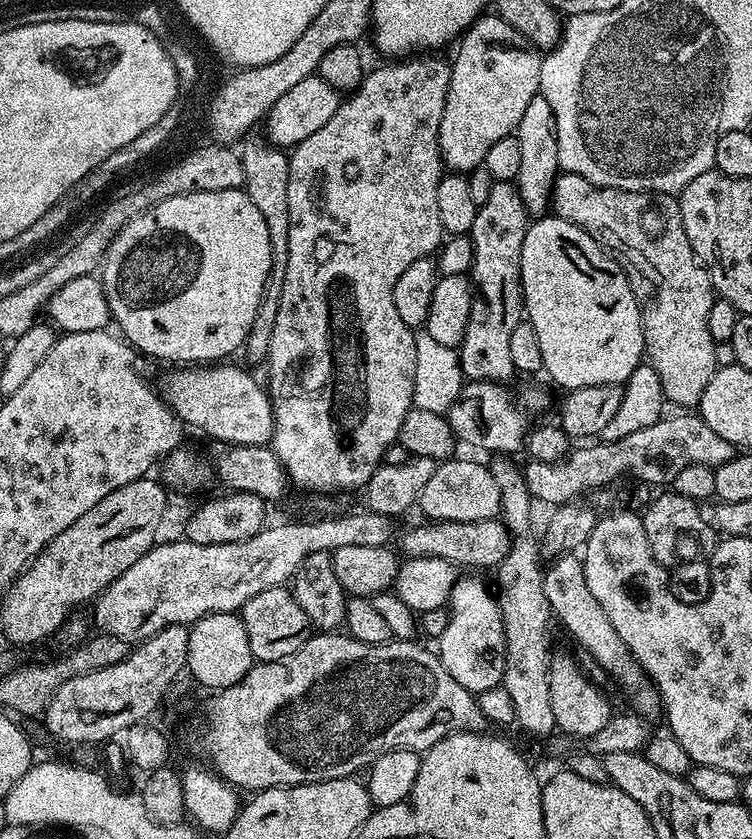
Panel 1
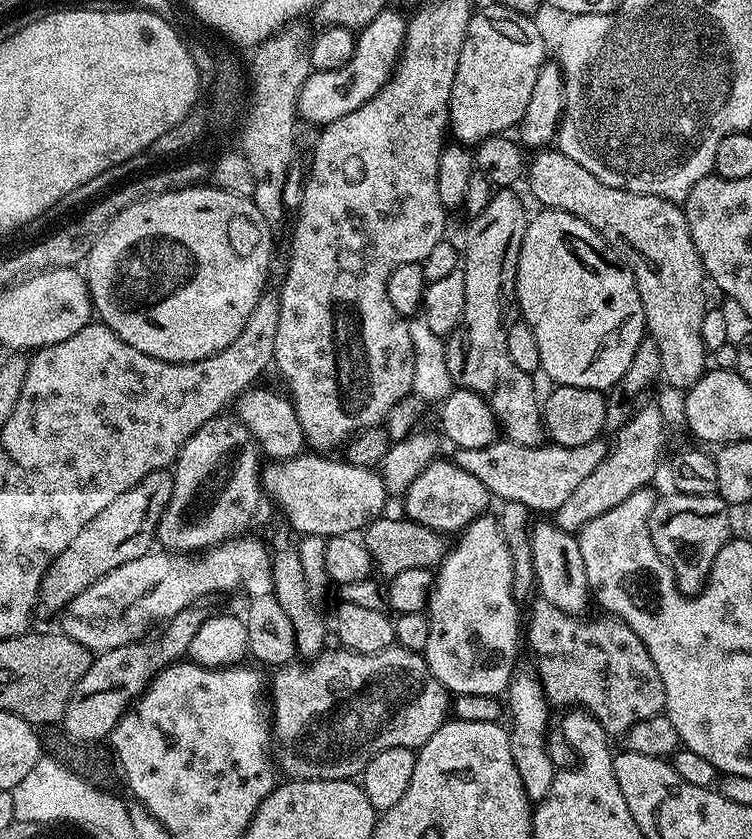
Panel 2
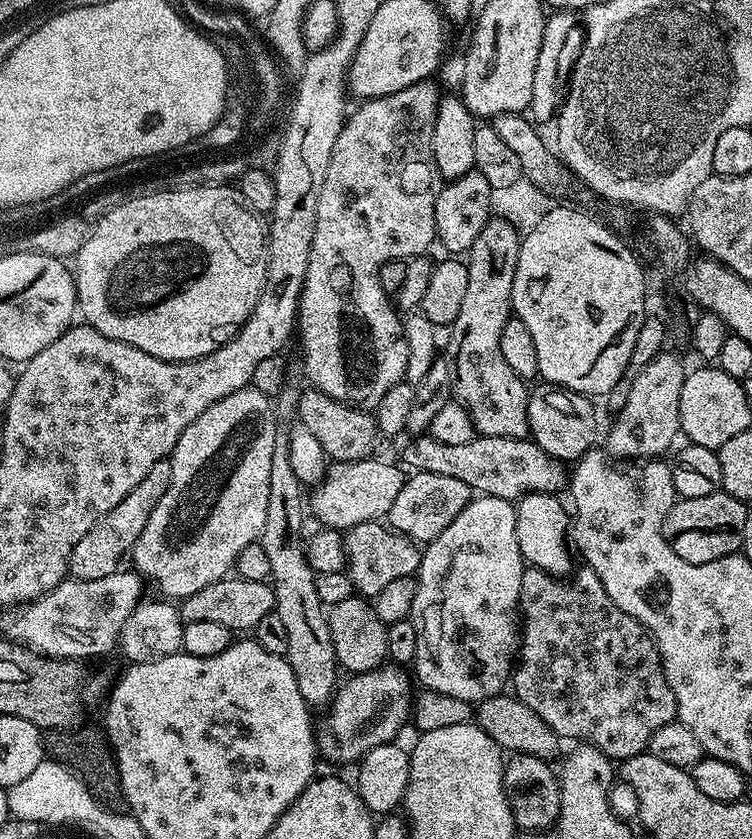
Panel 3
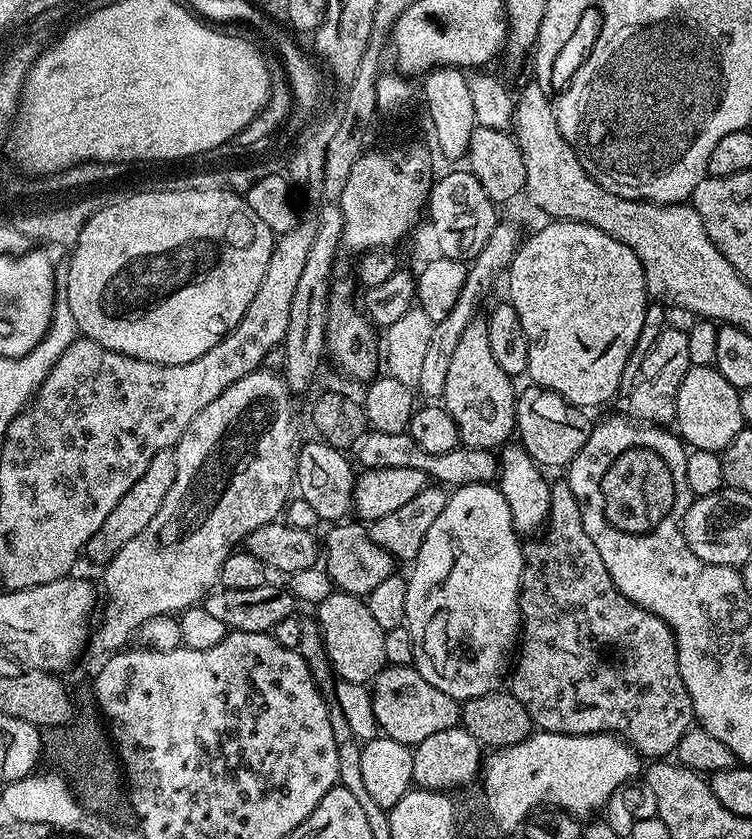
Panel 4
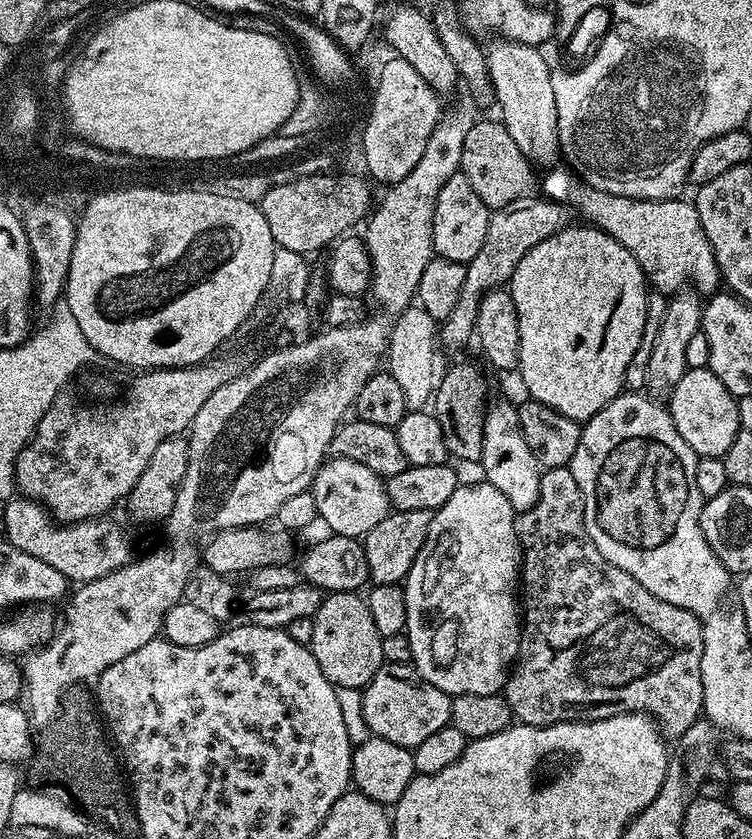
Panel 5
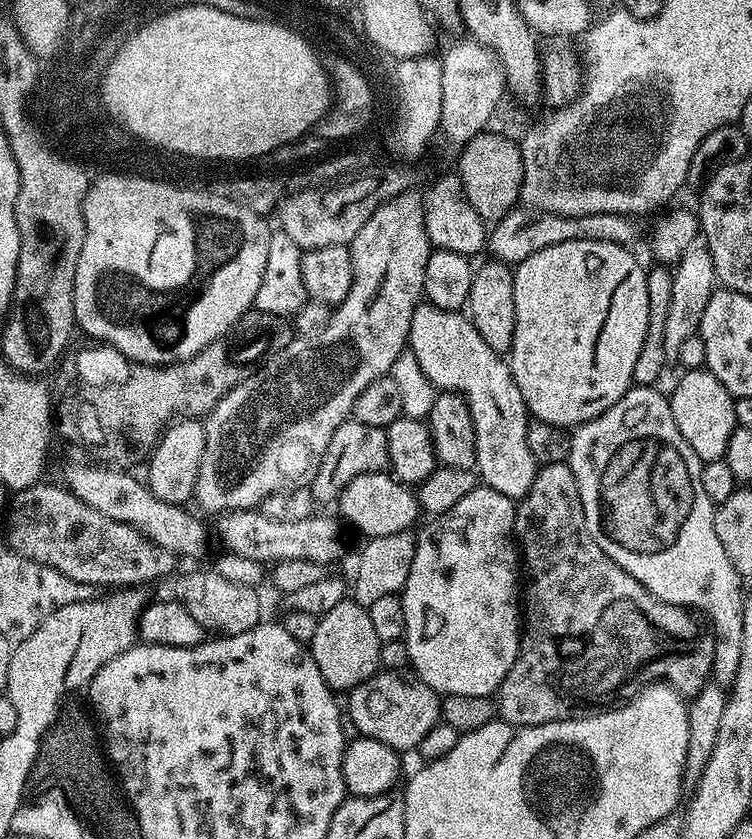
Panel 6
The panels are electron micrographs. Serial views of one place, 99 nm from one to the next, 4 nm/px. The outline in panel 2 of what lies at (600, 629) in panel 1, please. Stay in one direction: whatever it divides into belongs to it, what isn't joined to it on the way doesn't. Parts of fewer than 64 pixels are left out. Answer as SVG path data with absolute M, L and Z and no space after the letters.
M544 518L541 524L533 523L530 528L530 548L532 550L532 565L536 575L535 587L539 595L550 601L558 610L579 615L588 604L590 593L586 566L582 562L580 541L573 533L559 528L551 519Z

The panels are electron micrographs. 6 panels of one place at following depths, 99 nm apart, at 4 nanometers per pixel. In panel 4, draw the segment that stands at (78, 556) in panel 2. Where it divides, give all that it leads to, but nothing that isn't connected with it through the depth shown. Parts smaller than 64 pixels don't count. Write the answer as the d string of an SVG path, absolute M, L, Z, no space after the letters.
M167 448L154 454L154 462L150 462L143 478L134 482L134 486L130 486L130 490L126 490L122 502L118 502L118 506L114 506L114 510L110 510L110 515L106 517L106 522L102 522L98 534L94 534L88 539L86 556L89 556L97 566L103 566L114 558L114 554L118 550L122 550L122 546L126 546L126 542L130 542L130 538L142 534L142 530L146 530L146 525L150 523L150 518L154 518L154 514L158 514L158 506L162 506L166 494L170 494L170 486L174 486L175 473L176 454L173 449Z

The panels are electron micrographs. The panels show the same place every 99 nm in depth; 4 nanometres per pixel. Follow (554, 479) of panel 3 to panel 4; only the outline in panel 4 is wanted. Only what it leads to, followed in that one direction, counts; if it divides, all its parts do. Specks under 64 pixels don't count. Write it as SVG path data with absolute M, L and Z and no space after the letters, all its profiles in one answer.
M368 430L364 436L355 443L354 453L355 452L355 463L359 465L361 469L393 468L394 470L422 470L433 481L439 482L444 486L449 486L448 484L452 484L451 486L459 486L461 484L486 484L495 481L498 476L498 456L495 451L486 448L466 448L461 446L450 450L450 454L426 454L426 450L422 450L422 446L418 446L418 442L414 442L414 438L410 438L407 432L382 434L381 432Z

